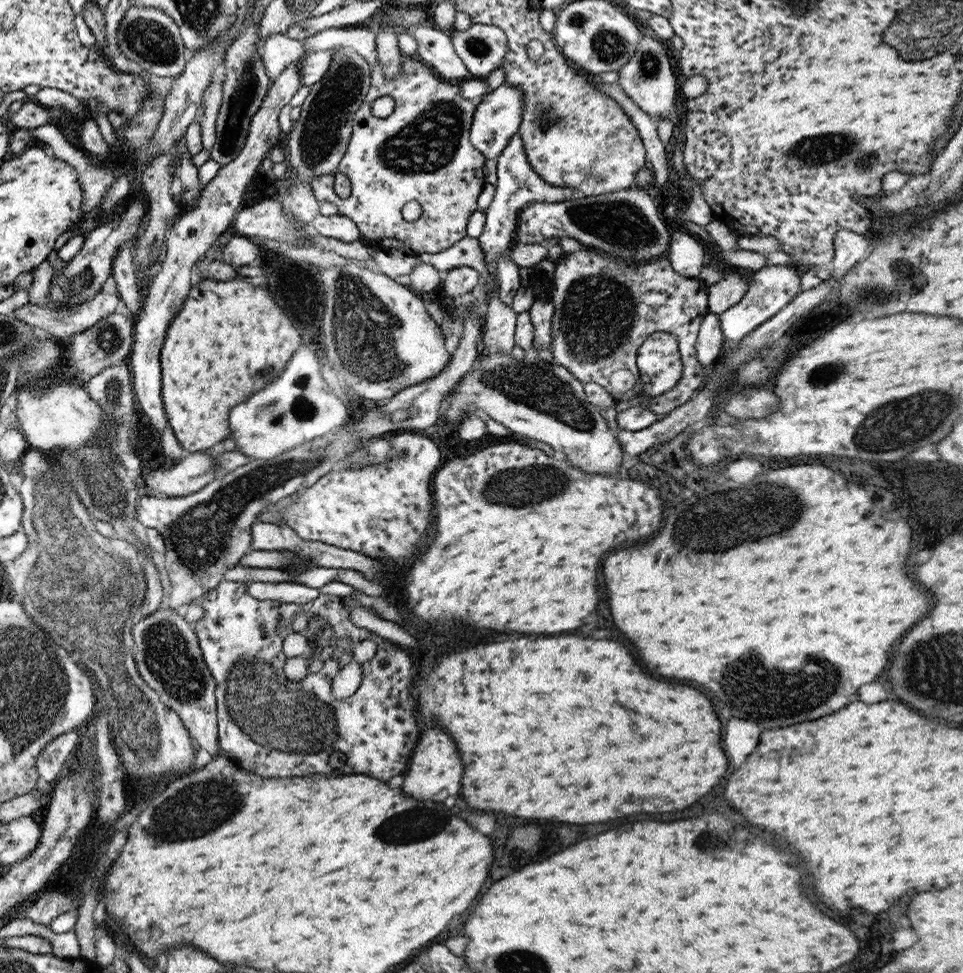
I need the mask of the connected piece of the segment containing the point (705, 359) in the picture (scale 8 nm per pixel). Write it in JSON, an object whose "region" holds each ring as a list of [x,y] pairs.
{"region":[[[706,313],[699,325],[695,341],[696,360],[708,369],[721,356],[724,338],[719,328],[718,315]]]}

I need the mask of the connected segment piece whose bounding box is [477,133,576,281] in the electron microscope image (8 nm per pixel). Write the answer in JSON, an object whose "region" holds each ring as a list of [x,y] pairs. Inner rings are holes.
{"region":[[[516,133],[505,144],[504,150],[497,156],[496,160],[496,181],[493,189],[493,198],[487,206],[483,216],[485,217],[485,225],[481,234],[477,238],[479,246],[485,257],[485,269],[495,277],[495,267],[497,267],[497,257],[513,245],[515,240],[516,221],[519,211],[527,206],[527,202],[557,202],[564,200],[566,196],[571,196],[573,188],[557,188],[551,186],[547,182],[541,180],[541,176],[537,176],[531,166],[527,164],[527,158],[524,154],[522,141]]]}

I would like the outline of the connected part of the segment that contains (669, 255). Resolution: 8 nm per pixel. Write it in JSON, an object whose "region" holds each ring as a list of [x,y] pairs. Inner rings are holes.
{"region":[[[678,226],[670,229],[665,257],[673,272],[681,276],[698,278],[699,270],[703,267],[704,253],[703,246],[691,237],[691,233]]]}

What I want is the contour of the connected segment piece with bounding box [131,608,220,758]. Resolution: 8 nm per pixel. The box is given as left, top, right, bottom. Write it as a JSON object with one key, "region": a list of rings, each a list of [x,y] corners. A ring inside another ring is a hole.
{"region":[[[171,608],[157,609],[131,628],[131,638],[135,644],[135,668],[145,685],[158,695],[158,700],[179,716],[194,746],[203,748],[215,758],[220,748],[217,742],[214,682],[203,662],[197,636],[182,614],[171,611]]]}

